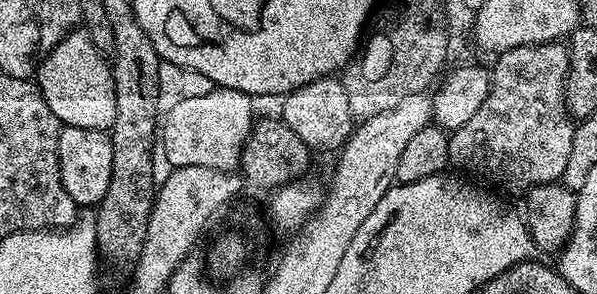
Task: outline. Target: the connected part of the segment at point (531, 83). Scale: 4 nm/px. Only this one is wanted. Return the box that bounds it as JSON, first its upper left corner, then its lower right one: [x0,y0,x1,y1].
[449,41,575,192]

